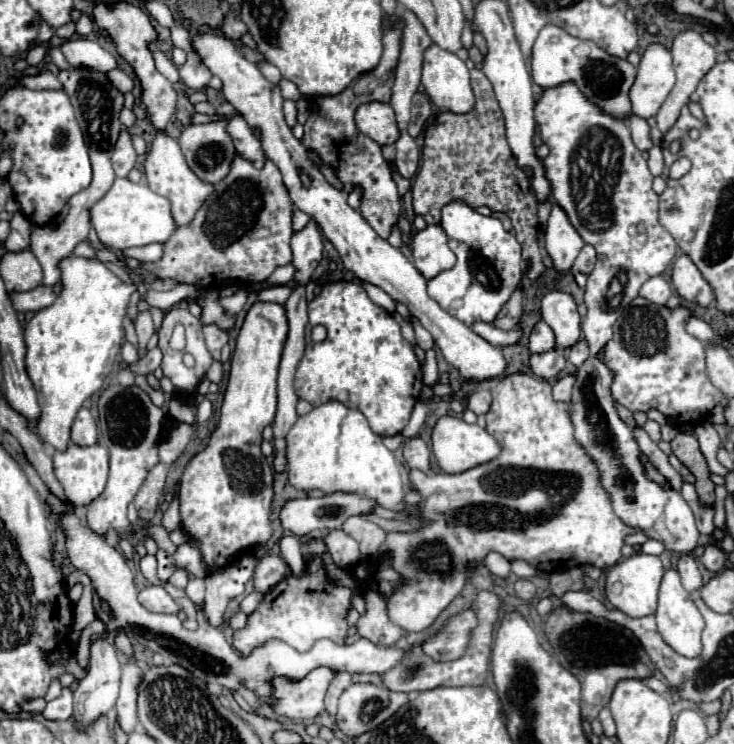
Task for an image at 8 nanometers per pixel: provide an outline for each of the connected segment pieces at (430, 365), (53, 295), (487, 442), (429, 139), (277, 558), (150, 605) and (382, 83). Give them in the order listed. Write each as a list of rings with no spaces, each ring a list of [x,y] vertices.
[[[429,349],[427,351],[427,359],[425,359],[425,365],[423,365],[423,379],[425,379],[425,385],[435,385],[437,383],[437,361],[435,361],[435,349]]]
[[[39,285],[31,291],[21,291],[21,293],[9,293],[9,299],[15,307],[15,311],[39,311],[43,307],[49,307],[57,299],[59,287],[45,287]]]
[[[445,415],[437,421],[431,439],[433,439],[435,459],[445,473],[463,473],[471,467],[477,467],[477,465],[483,465],[483,463],[495,459],[501,451],[501,445],[497,443],[497,439],[493,435],[489,435],[483,427],[469,425],[463,419],[449,417],[449,415]]]
[[[489,87],[483,89],[479,95],[479,101],[475,109],[467,115],[455,115],[455,113],[439,113],[435,123],[429,123],[425,129],[425,145],[423,145],[423,163],[413,183],[413,209],[415,215],[421,215],[427,223],[439,223],[441,219],[441,205],[449,203],[451,199],[461,199],[473,207],[487,205],[491,211],[503,211],[511,217],[513,229],[517,233],[517,241],[523,247],[523,259],[531,261],[531,265],[525,271],[527,279],[537,279],[545,265],[541,261],[539,245],[537,245],[537,199],[531,193],[531,185],[527,175],[517,167],[515,157],[507,145],[505,139],[505,121],[503,113],[499,109],[499,103],[495,101],[493,93],[489,93]]]
[[[265,555],[255,567],[255,591],[267,593],[273,585],[277,585],[277,581],[281,581],[281,577],[285,577],[287,569],[289,567],[281,555]]]
[[[149,585],[145,589],[139,591],[137,595],[139,603],[153,613],[179,613],[179,605],[175,603],[175,599],[163,589],[163,585]]]
[[[387,15],[383,17],[383,55],[381,55],[379,65],[367,73],[361,73],[345,91],[337,95],[315,97],[311,115],[305,123],[305,141],[303,141],[307,149],[317,149],[317,153],[321,153],[321,159],[325,161],[325,165],[335,169],[337,177],[341,177],[341,181],[345,183],[347,193],[355,185],[363,187],[365,193],[363,193],[363,201],[359,207],[361,215],[369,221],[369,225],[377,231],[377,235],[385,239],[389,237],[389,231],[397,223],[397,217],[401,213],[399,193],[391,177],[391,169],[381,155],[381,147],[373,139],[357,131],[353,115],[355,115],[357,105],[361,103],[367,103],[367,101],[387,103],[391,99],[391,89],[393,89],[393,79],[395,79],[393,73],[395,73],[399,51],[401,51],[403,27],[405,23],[401,17],[395,23],[391,23]]]

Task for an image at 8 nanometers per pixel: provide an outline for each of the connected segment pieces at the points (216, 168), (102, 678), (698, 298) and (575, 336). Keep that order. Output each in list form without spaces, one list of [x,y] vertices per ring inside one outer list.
[[[229,119],[209,121],[201,125],[189,125],[181,137],[179,145],[187,159],[187,165],[205,181],[219,183],[231,169],[237,151],[227,133]]]
[[[95,639],[89,645],[91,651],[91,663],[87,669],[87,675],[79,681],[79,687],[75,689],[75,705],[73,715],[77,721],[85,727],[91,725],[99,715],[111,713],[119,695],[119,679],[121,679],[121,663],[117,659],[117,649],[107,639]]]
[[[683,253],[675,259],[673,263],[673,285],[677,289],[677,293],[693,303],[693,305],[709,305],[713,301],[713,289],[711,285],[703,279],[701,271],[695,267],[695,263]]]
[[[547,293],[541,301],[541,317],[555,333],[555,345],[565,349],[581,339],[581,317],[569,293]]]

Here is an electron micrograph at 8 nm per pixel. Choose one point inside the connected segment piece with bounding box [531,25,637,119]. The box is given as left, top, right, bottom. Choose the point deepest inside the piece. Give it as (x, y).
(557, 57)

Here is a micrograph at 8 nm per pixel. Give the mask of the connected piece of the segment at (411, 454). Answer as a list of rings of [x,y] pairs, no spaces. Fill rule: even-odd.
[[[411,437],[403,445],[403,457],[411,469],[419,469],[423,473],[431,471],[431,451],[421,437]]]

